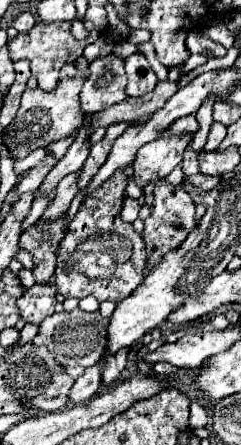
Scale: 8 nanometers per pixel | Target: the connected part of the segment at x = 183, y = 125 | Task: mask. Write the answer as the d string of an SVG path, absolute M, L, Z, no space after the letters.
M186 115L186 117L180 117L174 125L170 125L170 129L164 129L160 137L170 137L172 133L174 135L184 135L184 133L196 133L198 131L198 121L194 115Z

